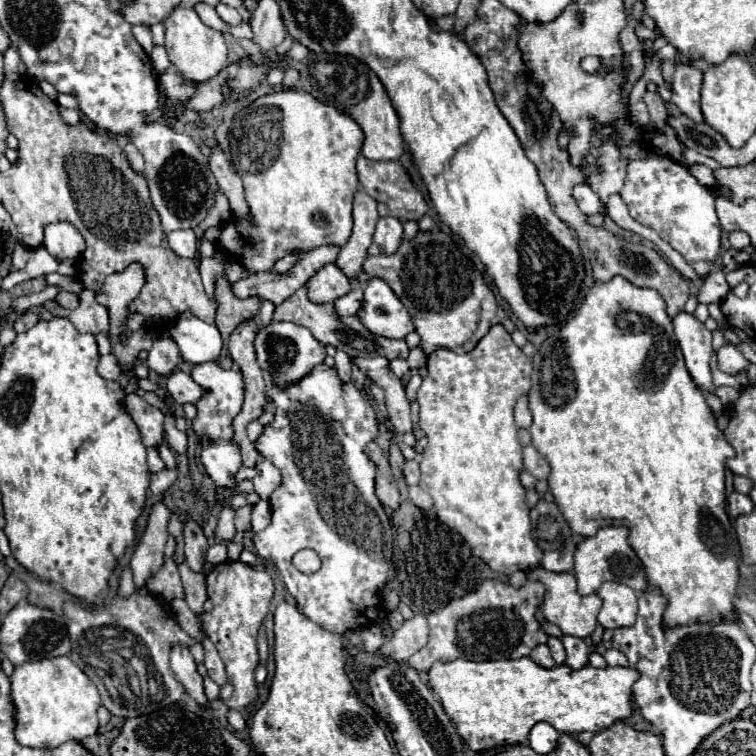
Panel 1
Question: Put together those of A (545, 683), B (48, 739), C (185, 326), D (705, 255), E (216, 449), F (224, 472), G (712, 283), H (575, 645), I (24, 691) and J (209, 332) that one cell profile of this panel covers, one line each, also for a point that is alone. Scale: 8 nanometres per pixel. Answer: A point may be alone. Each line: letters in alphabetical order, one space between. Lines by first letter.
A
B I
C J
D
E F
G
H

